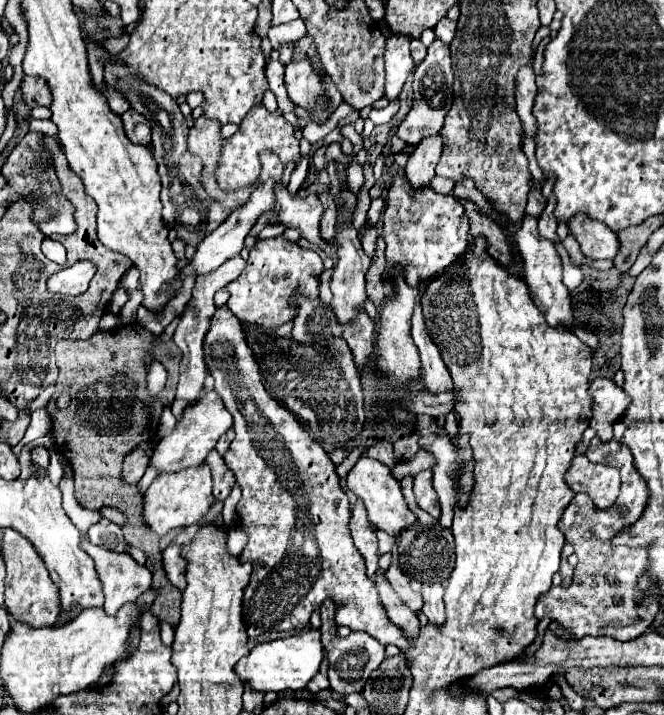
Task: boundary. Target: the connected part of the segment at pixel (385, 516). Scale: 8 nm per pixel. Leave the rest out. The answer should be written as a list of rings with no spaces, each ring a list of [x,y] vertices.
[[[363,456],[359,458],[359,462],[353,466],[353,470],[347,474],[347,488],[353,490],[365,504],[369,520],[383,532],[391,534],[391,536],[399,536],[405,528],[413,526],[417,522],[417,516],[409,510],[405,496],[401,492],[401,484],[397,478],[393,478],[391,468],[387,468],[385,464],[381,464],[375,458]]]

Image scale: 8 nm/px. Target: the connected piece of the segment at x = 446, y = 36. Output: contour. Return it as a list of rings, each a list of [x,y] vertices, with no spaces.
[[[443,18],[443,20],[435,26],[437,40],[441,40],[441,42],[445,42],[445,44],[453,42],[455,32],[457,32],[457,22],[455,22],[455,20],[449,20],[449,18]]]

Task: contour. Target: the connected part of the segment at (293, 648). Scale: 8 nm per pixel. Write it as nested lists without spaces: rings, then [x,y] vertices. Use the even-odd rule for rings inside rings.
[[[315,628],[301,630],[289,638],[279,638],[267,644],[257,644],[247,658],[237,662],[237,676],[257,692],[283,692],[303,690],[307,682],[319,672],[323,660],[321,632]]]

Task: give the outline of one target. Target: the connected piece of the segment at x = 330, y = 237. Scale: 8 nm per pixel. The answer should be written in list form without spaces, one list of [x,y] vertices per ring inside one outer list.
[[[319,194],[321,204],[325,208],[323,216],[321,216],[321,238],[325,238],[325,242],[333,242],[335,240],[335,202],[329,194]]]

